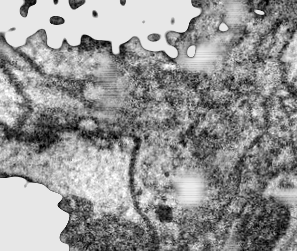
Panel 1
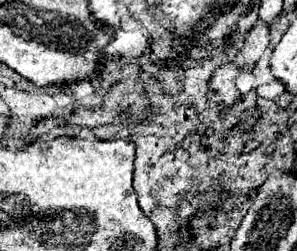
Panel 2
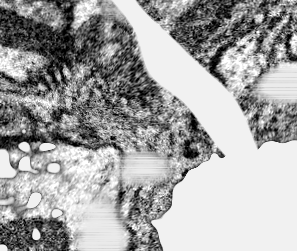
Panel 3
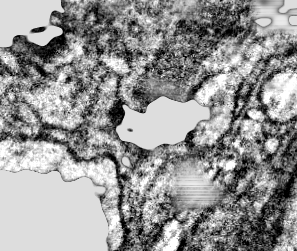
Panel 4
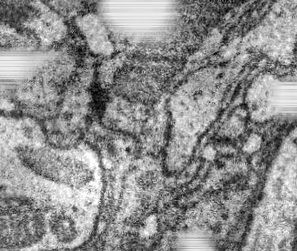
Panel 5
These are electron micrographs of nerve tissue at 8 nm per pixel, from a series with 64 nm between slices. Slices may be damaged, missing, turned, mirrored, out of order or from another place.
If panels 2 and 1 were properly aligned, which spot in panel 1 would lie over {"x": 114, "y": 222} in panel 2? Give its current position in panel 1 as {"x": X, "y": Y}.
{"x": 105, "y": 216}

